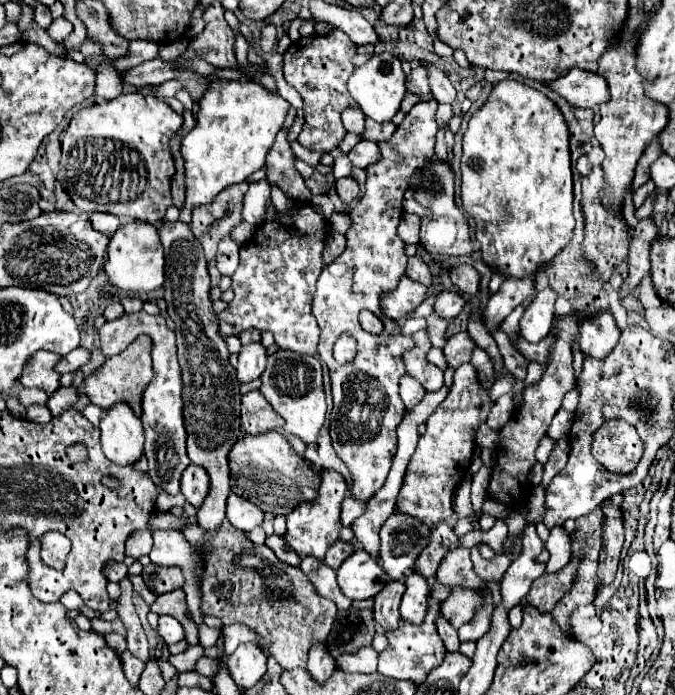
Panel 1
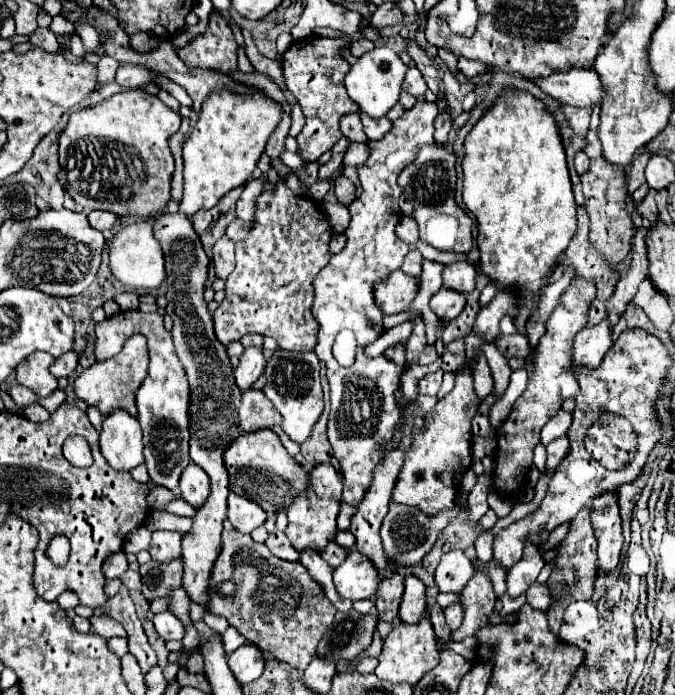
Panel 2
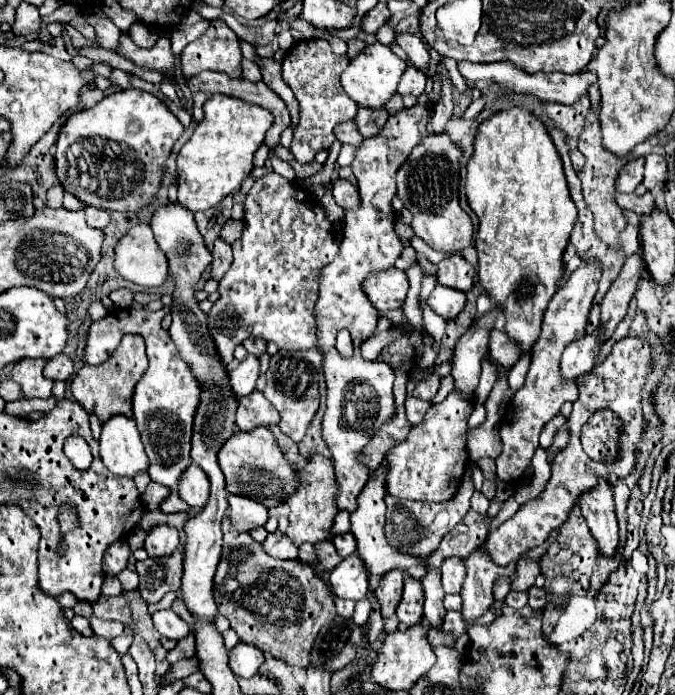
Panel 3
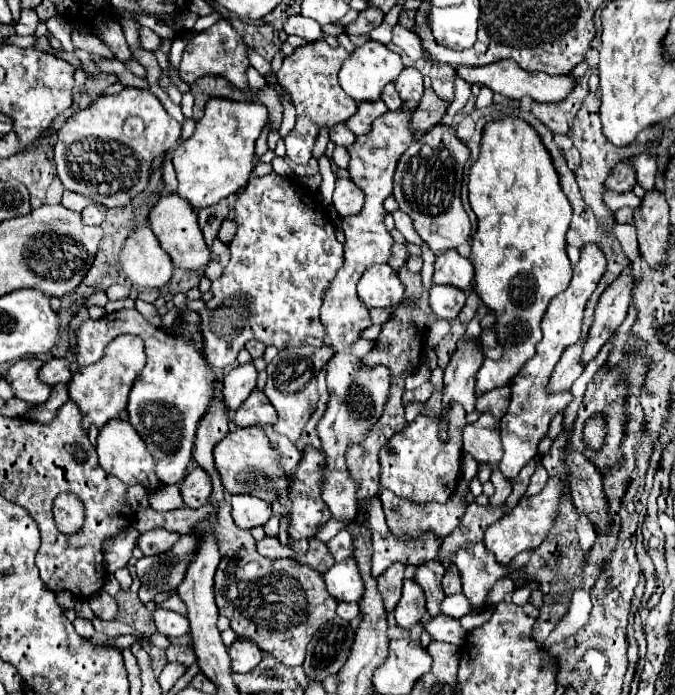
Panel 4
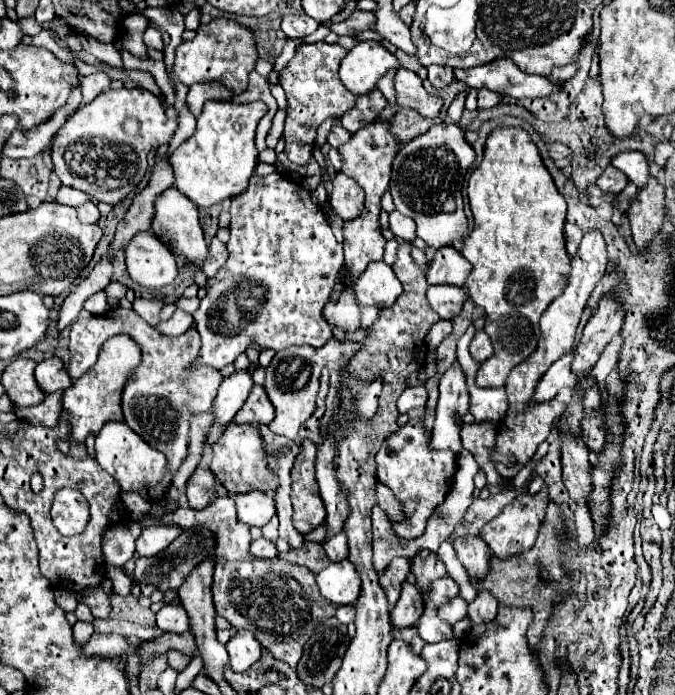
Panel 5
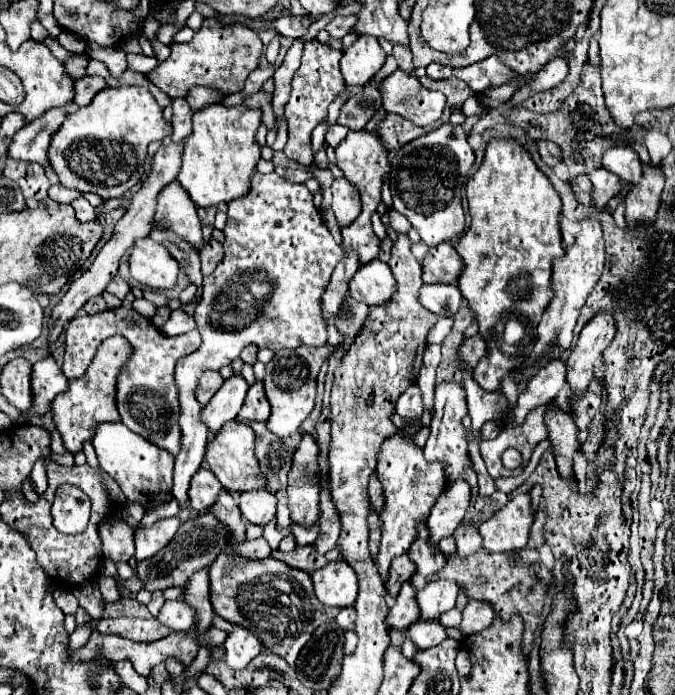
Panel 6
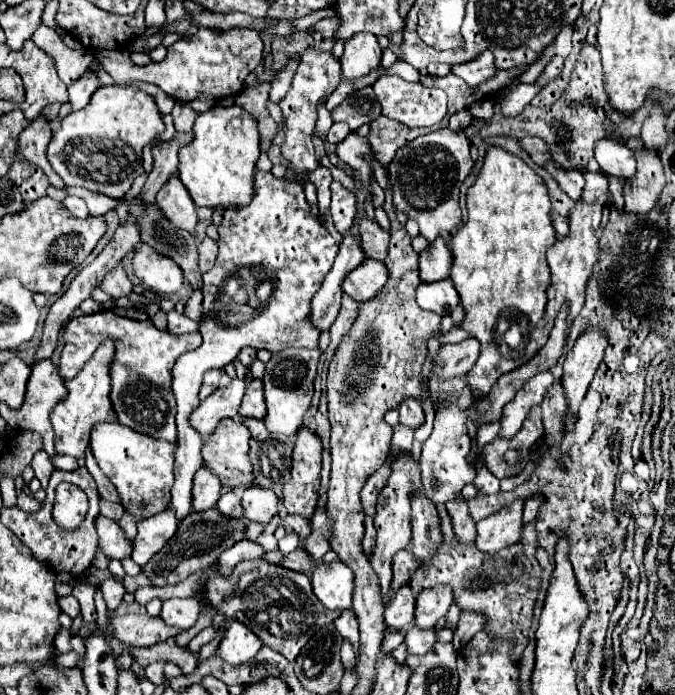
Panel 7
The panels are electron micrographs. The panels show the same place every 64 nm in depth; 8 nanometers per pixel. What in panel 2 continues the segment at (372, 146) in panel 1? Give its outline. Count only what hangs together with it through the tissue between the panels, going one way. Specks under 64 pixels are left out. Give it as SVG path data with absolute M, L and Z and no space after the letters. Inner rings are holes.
M350 144L346 154L344 154L342 164L344 166L360 166L360 164L364 164L366 158L368 158L368 146L366 144Z

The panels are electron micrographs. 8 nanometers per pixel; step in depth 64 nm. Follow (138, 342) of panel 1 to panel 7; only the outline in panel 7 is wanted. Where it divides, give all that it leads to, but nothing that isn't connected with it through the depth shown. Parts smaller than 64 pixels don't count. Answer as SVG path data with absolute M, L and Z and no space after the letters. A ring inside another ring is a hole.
M112 342L102 344L94 352L94 356L86 362L82 372L74 380L64 382L64 386L68 390L68 396L52 412L54 450L56 450L58 456L68 454L68 456L74 456L74 458L84 458L84 452L88 448L88 436L90 436L92 424L96 424L96 422L114 422L116 420L116 414L112 412L112 404L108 400L108 388L110 388L108 366L112 364L112 356L114 356Z

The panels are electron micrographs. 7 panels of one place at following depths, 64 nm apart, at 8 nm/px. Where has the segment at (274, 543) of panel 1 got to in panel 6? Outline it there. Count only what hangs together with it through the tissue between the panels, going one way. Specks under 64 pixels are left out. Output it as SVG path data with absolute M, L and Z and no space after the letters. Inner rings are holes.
M258 538L258 540L244 540L242 544L236 544L234 552L236 556L242 556L242 558L262 560L262 558L268 558L272 550L264 538Z

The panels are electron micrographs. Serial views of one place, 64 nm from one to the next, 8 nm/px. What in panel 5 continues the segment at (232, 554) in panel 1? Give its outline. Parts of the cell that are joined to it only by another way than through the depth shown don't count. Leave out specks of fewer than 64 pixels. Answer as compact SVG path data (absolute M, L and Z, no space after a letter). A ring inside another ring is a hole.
M218 496L204 510L178 508L172 514L166 514L162 520L152 522L148 516L142 518L146 526L152 524L178 524L188 528L194 524L208 524L216 534L216 564L214 564L214 606L216 612L226 618L234 628L248 630L256 636L262 648L270 650L278 660L288 662L292 668L302 656L302 648L312 636L316 624L336 614L336 604L328 604L316 588L314 574L308 568L290 564L284 558L258 560L248 552L250 546L250 526L240 522L236 516L234 500L230 496Z

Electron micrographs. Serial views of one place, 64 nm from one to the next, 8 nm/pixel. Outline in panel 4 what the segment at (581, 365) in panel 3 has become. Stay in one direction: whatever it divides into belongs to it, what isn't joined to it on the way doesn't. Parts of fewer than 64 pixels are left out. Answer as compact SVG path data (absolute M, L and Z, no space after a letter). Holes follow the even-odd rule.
M584 340L574 344L572 348L564 350L560 362L556 364L556 368L548 380L548 386L546 386L548 394L570 390L574 380L582 374L582 370L584 370L584 368L580 368L580 348L582 346L584 346Z

